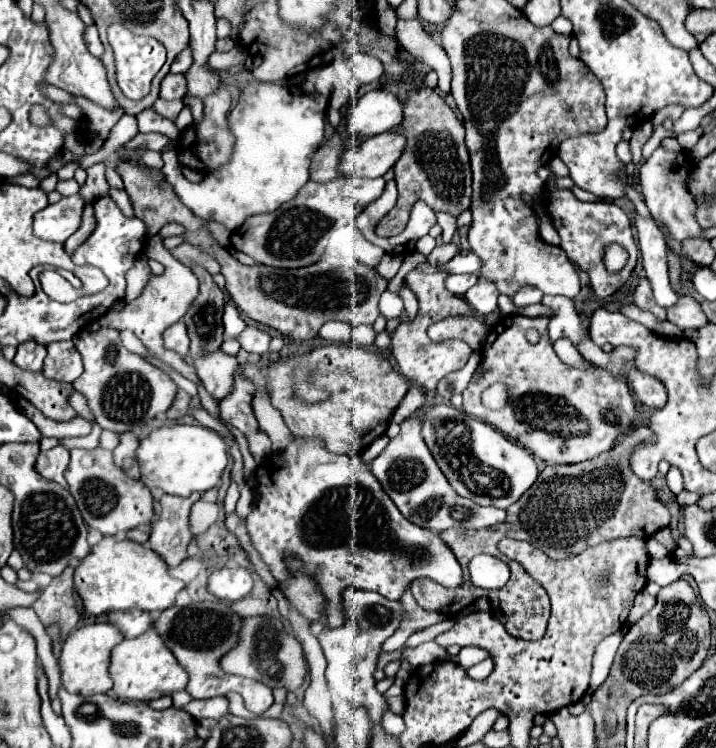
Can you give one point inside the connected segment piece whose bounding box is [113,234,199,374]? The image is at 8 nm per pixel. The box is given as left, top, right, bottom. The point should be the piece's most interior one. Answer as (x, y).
(165, 300)

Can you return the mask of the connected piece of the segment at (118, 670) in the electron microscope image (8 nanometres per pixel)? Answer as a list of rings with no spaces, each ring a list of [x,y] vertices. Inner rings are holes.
[[[147,630],[143,636],[133,640],[123,640],[113,648],[111,654],[111,676],[115,680],[113,692],[135,702],[151,702],[155,698],[179,692],[187,688],[187,670],[175,660],[169,648],[163,644],[163,638],[155,630]]]

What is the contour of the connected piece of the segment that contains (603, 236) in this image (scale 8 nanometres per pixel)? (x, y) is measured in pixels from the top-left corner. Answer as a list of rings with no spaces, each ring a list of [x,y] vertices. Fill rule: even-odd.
[[[547,182],[545,194],[543,194],[543,200],[547,204],[547,214],[551,216],[553,226],[561,236],[561,248],[565,250],[567,258],[571,262],[575,262],[581,270],[587,270],[589,282],[593,288],[593,298],[605,300],[611,294],[615,294],[631,276],[639,257],[639,249],[633,238],[629,216],[613,202],[579,202],[569,190],[555,190],[549,182]],[[609,242],[617,242],[629,252],[627,266],[617,274],[609,274],[603,266],[603,260],[599,256],[595,256],[595,250],[603,250],[605,244],[609,244]]]

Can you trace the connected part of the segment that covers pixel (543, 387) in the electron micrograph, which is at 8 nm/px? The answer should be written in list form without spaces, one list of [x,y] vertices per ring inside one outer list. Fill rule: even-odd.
[[[503,316],[489,332],[483,344],[485,374],[477,384],[465,388],[463,410],[493,424],[549,464],[577,464],[611,450],[635,422],[635,400],[623,376],[611,376],[611,372],[599,366],[577,370],[563,364],[547,336],[547,316],[511,316],[507,322],[509,326],[505,328]],[[529,328],[543,332],[537,344],[525,338]],[[493,382],[505,382],[509,388],[509,404],[503,410],[487,410],[481,404],[481,392]]]

